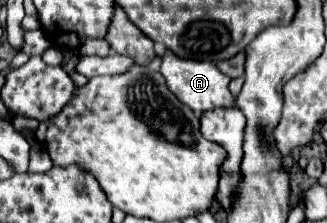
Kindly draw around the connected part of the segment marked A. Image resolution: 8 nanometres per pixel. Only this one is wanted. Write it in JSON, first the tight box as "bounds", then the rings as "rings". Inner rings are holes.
{"bounds":[160,50,234,114],"rings":[[[166,50],[162,56],[162,66],[160,66],[162,76],[166,78],[166,86],[176,94],[176,98],[192,108],[196,114],[202,114],[206,110],[222,108],[222,106],[234,106],[234,98],[228,90],[230,78],[222,74],[214,64],[204,62],[204,60],[190,60],[190,58],[178,58],[174,52]]]}

